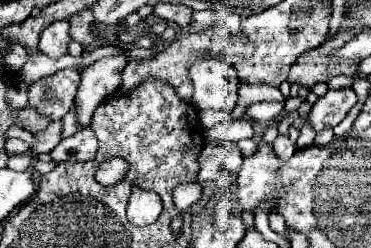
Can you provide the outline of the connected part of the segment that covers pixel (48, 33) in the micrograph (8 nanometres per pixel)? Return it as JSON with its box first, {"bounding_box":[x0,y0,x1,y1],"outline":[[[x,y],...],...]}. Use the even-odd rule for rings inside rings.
{"bounding_box":[38,20,70,58],"outline":[[[56,20],[52,24],[48,24],[42,32],[40,32],[40,42],[38,48],[42,52],[46,52],[52,58],[58,58],[62,54],[66,54],[66,46],[70,42],[70,24],[68,20]]]}

